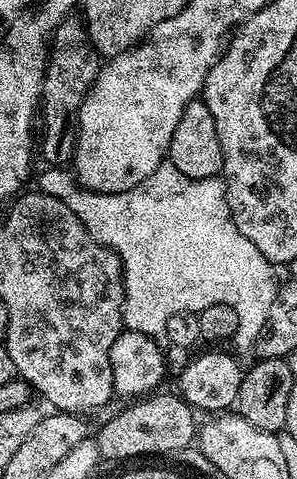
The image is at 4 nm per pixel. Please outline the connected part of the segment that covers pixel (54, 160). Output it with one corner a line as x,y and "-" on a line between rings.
69,17
60,23
52,35
48,71
44,74
42,123
44,140
39,140
38,151
44,154
44,163
53,167
71,164
76,157
76,141
80,134
82,101
92,91
94,81
100,76
102,56
88,35
88,28
80,17

